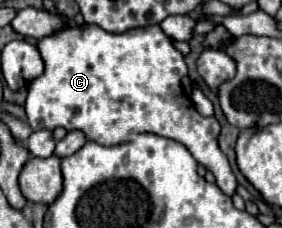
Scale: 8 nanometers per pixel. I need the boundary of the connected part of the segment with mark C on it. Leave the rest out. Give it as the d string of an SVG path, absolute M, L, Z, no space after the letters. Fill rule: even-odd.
M87 24L85 28L73 26L39 40L37 48L41 58L45 60L45 72L41 78L29 84L25 102L25 112L33 130L55 130L57 126L63 126L65 130L81 130L89 140L103 146L125 144L129 140L135 140L135 136L143 132L157 134L183 144L199 164L215 174L215 184L221 188L223 194L235 194L235 174L231 172L227 156L217 146L221 125L215 118L201 116L191 104L189 96L183 92L181 78L187 74L185 58L159 26L135 28L125 34L109 34L93 24Z

